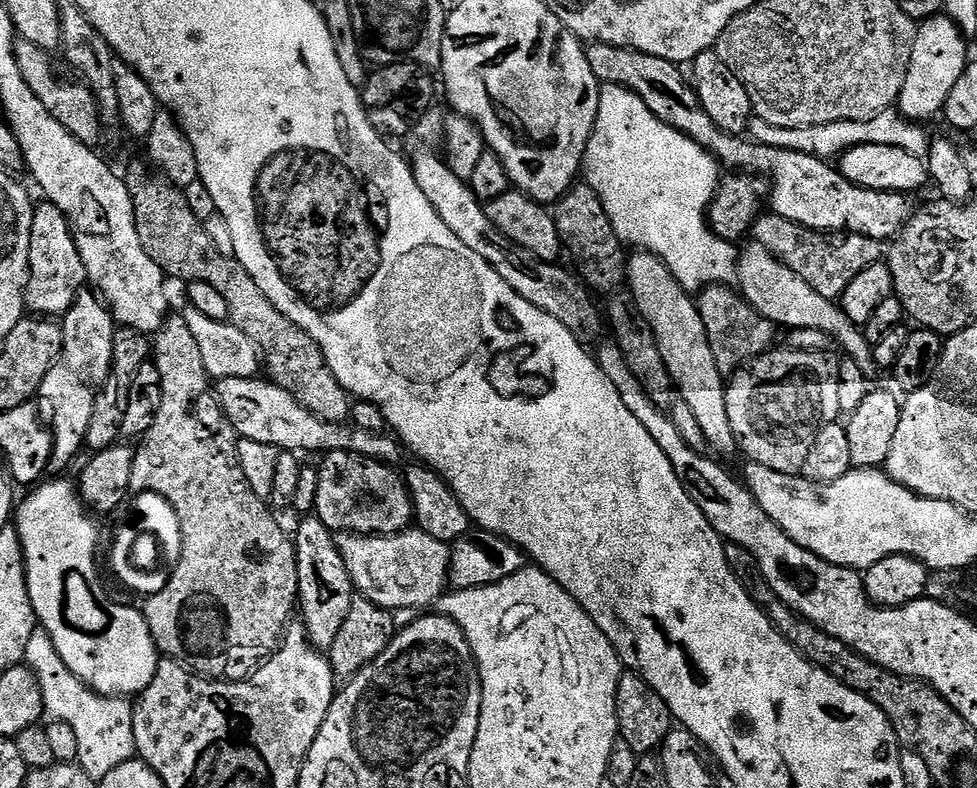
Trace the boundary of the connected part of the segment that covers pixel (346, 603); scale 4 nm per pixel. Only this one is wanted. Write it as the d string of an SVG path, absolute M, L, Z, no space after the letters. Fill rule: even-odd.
M315 514L309 515L296 528L296 565L300 587L299 611L304 611L303 629L313 648L330 650L342 630L342 622L350 614L350 606L357 595L352 584L352 572L342 558L337 537Z

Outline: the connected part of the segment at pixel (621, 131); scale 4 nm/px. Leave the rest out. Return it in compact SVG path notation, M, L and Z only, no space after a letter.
M606 84L601 87L596 124L592 128L592 136L588 139L588 145L584 151L583 179L592 187L594 194L598 194L598 198L602 198L602 206L606 206L610 226L614 226L614 234L618 234L620 243L629 249L649 252L650 255L657 256L668 267L670 274L674 274L676 281L690 294L700 294L712 285L731 285L738 276L737 245L731 240L723 240L720 236L714 235L710 227L708 211L712 206L712 199L718 195L719 188L716 187L720 184L720 172L722 173L721 165L704 145L698 143L697 140L690 139L686 134L674 130L674 126L666 126L666 122L659 120L650 110L650 106L646 106L646 102L642 102L642 98L638 98L638 94L634 94L628 88L614 86L613 84Z

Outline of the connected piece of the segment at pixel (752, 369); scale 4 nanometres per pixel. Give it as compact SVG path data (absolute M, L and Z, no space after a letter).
M769 350L759 359L752 360L726 388L726 414L730 414L730 430L736 439L736 447L748 455L753 464L770 466L778 474L795 476L803 473L806 458L814 446L814 438L828 424L835 424L842 413L838 406L838 382L840 369L818 352Z

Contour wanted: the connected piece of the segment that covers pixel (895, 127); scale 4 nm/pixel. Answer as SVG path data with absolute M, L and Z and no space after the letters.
M890 107L882 114L878 114L869 120L830 122L822 126L806 126L805 128L779 128L778 126L770 126L770 122L756 118L750 125L750 136L758 144L774 146L778 150L790 150L798 154L816 156L819 160L826 161L839 157L849 148L857 148L863 144L894 146L898 150L906 150L906 154L914 154L924 158L928 155L930 136L927 136L920 128L923 127L907 120L895 107Z

